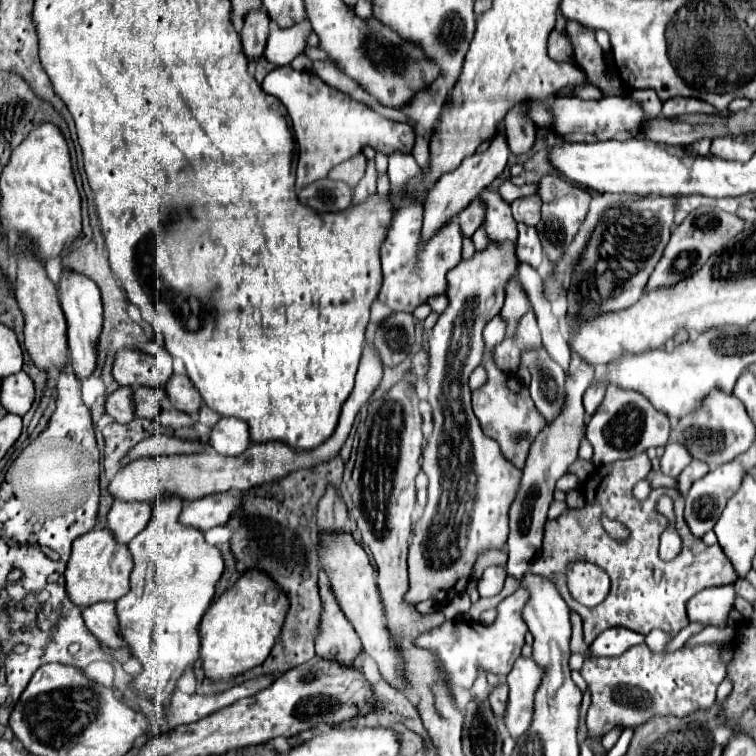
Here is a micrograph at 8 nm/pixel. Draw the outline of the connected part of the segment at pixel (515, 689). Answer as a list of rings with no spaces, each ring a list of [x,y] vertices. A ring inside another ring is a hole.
[[[518,657],[514,669],[508,673],[510,699],[504,717],[504,725],[512,739],[518,739],[530,727],[534,715],[534,695],[544,677],[544,669],[526,657]]]

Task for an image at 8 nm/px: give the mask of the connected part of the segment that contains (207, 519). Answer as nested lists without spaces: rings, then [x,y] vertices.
[[[218,493],[188,501],[180,513],[180,523],[196,527],[200,531],[224,525],[234,509],[238,509],[238,497],[238,493]]]

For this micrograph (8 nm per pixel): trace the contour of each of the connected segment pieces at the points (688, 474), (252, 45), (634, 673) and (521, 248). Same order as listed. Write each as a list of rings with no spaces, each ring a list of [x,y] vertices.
[[[692,459],[692,463],[678,475],[678,487],[680,487],[680,493],[686,495],[688,489],[692,487],[692,483],[698,481],[698,479],[702,479],[708,471],[710,471],[710,467],[708,467],[704,461]]]
[[[264,7],[252,9],[252,13],[248,13],[244,19],[240,37],[242,37],[244,53],[250,57],[250,73],[254,71],[254,61],[262,59],[264,55],[264,45],[268,39],[268,25],[270,25],[270,17]]]
[[[644,643],[628,649],[620,657],[588,657],[580,669],[582,677],[588,683],[588,689],[592,693],[592,703],[586,717],[588,737],[602,737],[610,729],[622,725],[622,727],[638,727],[646,723],[652,717],[660,715],[672,715],[672,717],[686,717],[696,711],[706,711],[714,705],[716,687],[726,677],[726,667],[718,650],[713,644],[694,645],[684,647],[674,653],[652,653]]]
[[[518,223],[518,245],[516,245],[518,259],[522,263],[530,263],[534,269],[542,263],[542,243],[538,237],[538,231],[534,227],[528,227],[524,223]]]

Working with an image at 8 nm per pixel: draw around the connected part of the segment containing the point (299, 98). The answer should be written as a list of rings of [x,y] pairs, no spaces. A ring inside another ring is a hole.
[[[290,65],[276,67],[262,81],[262,89],[268,95],[278,97],[292,119],[292,129],[298,141],[298,171],[296,171],[296,189],[324,179],[328,171],[342,161],[362,153],[364,147],[372,147],[376,153],[390,155],[394,151],[412,153],[416,133],[410,125],[390,121],[376,113],[370,105],[350,99],[348,95],[326,85],[318,75],[310,71],[294,71]]]

